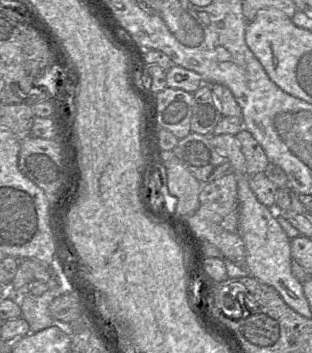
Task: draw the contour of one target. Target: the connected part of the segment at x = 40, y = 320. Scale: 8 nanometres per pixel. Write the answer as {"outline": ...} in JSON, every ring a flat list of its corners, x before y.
{"outline":[[50,278,46,284,48,290,42,295,27,293,19,298,22,318,27,321,30,333,50,327,54,320,49,313,49,305,61,295,61,289,54,278]]}

